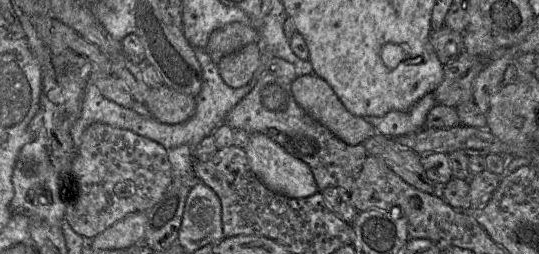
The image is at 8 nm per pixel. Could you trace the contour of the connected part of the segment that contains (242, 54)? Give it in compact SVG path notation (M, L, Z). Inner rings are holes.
M257 43L248 44L239 51L223 57L217 64L223 81L231 88L241 88L252 79L261 64L261 51Z

